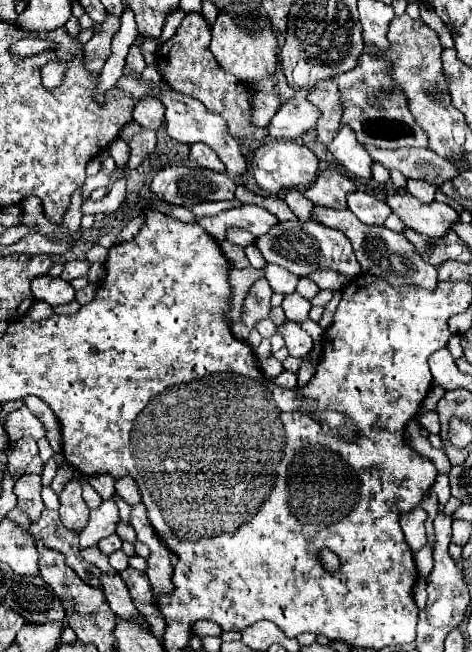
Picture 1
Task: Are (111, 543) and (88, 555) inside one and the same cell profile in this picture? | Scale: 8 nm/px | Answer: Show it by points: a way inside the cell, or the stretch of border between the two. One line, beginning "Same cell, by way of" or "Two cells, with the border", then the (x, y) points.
Two cells, with the border (97, 545), (99, 547), (99, 550), (101, 550), (101, 552), (103, 552), (103, 554), (106, 554), (108, 557)

